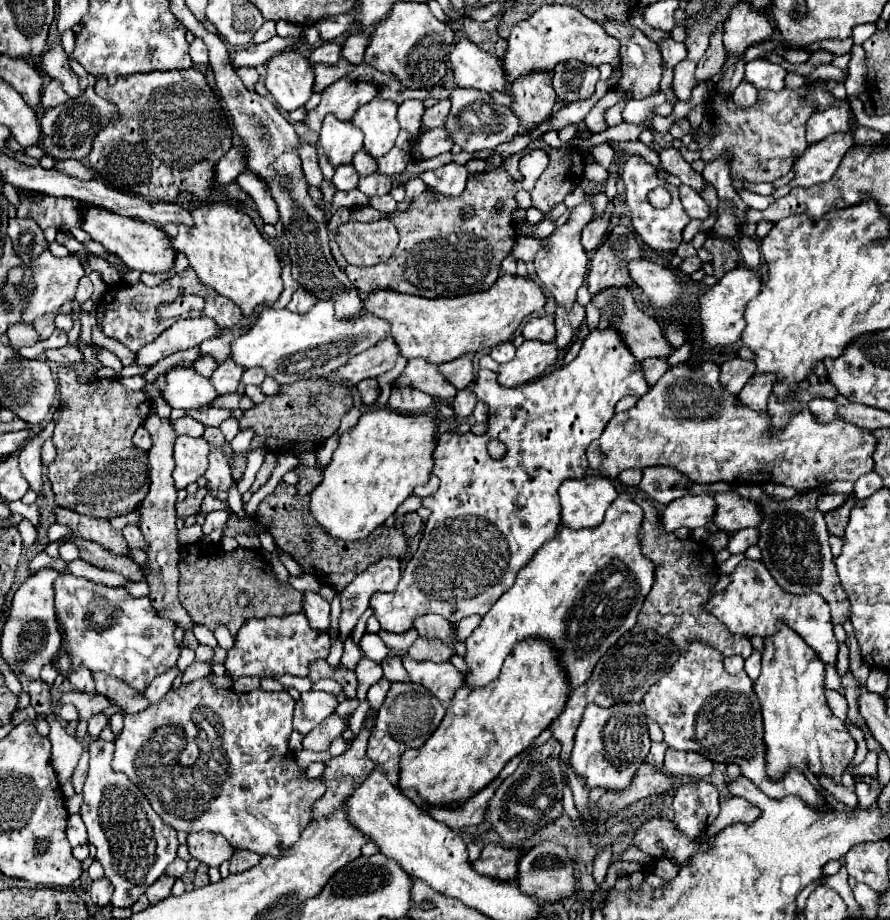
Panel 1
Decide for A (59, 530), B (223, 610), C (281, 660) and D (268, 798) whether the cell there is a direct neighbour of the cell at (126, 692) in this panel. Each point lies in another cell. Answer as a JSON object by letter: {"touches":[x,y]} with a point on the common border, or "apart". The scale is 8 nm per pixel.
{"A":"apart","B":"apart","C":"apart","D":{"touches":[140,711]}}

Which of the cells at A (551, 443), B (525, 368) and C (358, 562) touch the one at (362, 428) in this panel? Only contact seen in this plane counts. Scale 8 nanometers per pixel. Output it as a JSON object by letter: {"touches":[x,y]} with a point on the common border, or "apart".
{"A":{"touches":[434,457]},"B":"apart","C":{"touches":[332,535]}}

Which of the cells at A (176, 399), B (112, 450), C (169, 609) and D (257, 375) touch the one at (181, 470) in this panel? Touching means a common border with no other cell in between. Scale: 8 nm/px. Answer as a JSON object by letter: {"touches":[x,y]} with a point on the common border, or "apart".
{"A":"apart","B":"apart","C":{"touches":[174,463]},"D":"apart"}

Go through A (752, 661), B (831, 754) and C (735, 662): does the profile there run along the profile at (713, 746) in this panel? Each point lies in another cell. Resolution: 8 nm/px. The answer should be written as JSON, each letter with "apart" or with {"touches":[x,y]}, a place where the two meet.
{"A":{"touches":[748,676]},"B":{"touches":[766,743]},"C":{"touches":[728,671]}}

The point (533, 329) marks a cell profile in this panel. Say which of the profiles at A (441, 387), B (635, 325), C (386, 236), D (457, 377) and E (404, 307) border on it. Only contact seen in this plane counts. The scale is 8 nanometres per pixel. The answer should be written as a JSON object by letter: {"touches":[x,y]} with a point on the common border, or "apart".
{"A":"apart","B":"apart","C":"apart","D":"apart","E":{"touches":[526,321]}}

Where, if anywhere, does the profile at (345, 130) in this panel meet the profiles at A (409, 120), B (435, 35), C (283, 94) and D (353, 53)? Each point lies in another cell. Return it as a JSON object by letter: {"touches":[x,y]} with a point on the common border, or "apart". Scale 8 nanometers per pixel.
{"A":"apart","B":"apart","C":"apart","D":"apart"}

